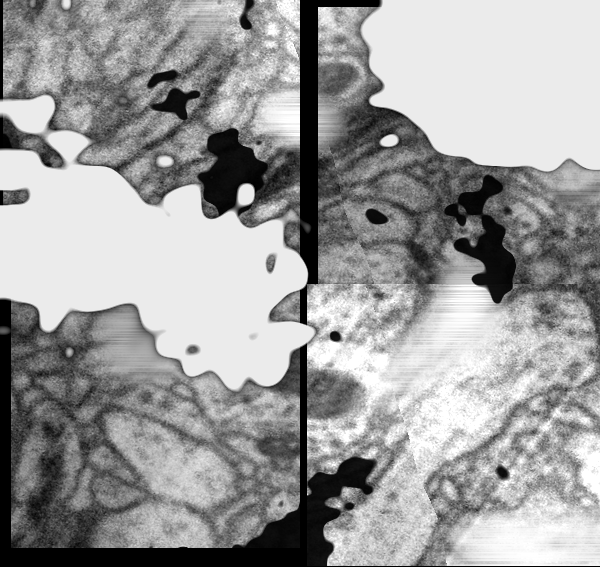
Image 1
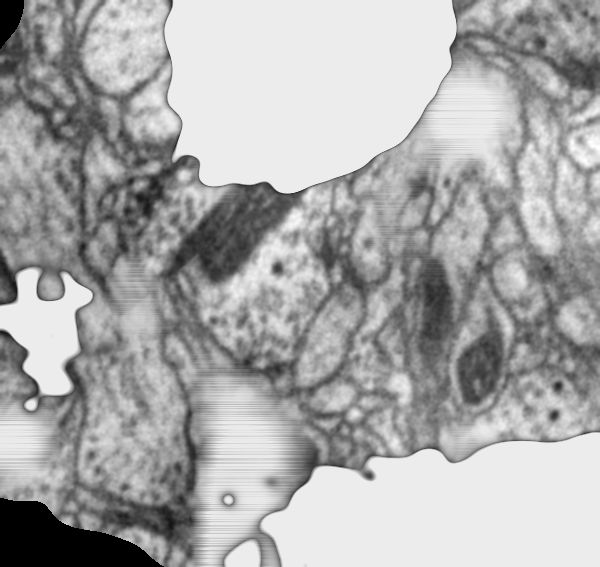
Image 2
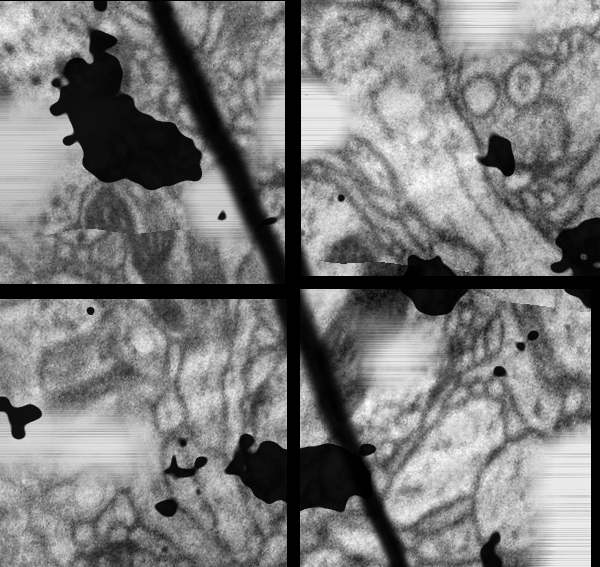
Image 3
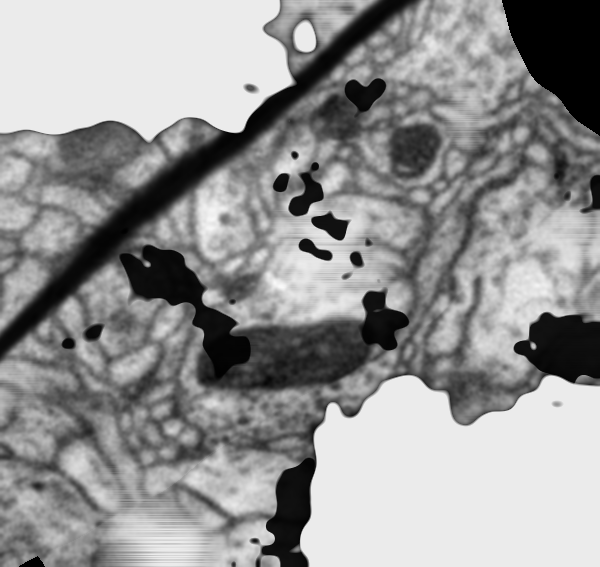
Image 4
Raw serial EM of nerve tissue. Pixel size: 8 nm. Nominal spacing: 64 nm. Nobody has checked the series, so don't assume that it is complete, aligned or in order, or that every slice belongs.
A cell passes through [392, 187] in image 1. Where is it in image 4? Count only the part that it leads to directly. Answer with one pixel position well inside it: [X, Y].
[366, 182]

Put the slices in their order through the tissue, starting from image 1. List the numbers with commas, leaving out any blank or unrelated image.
1, 2, 3, 4

